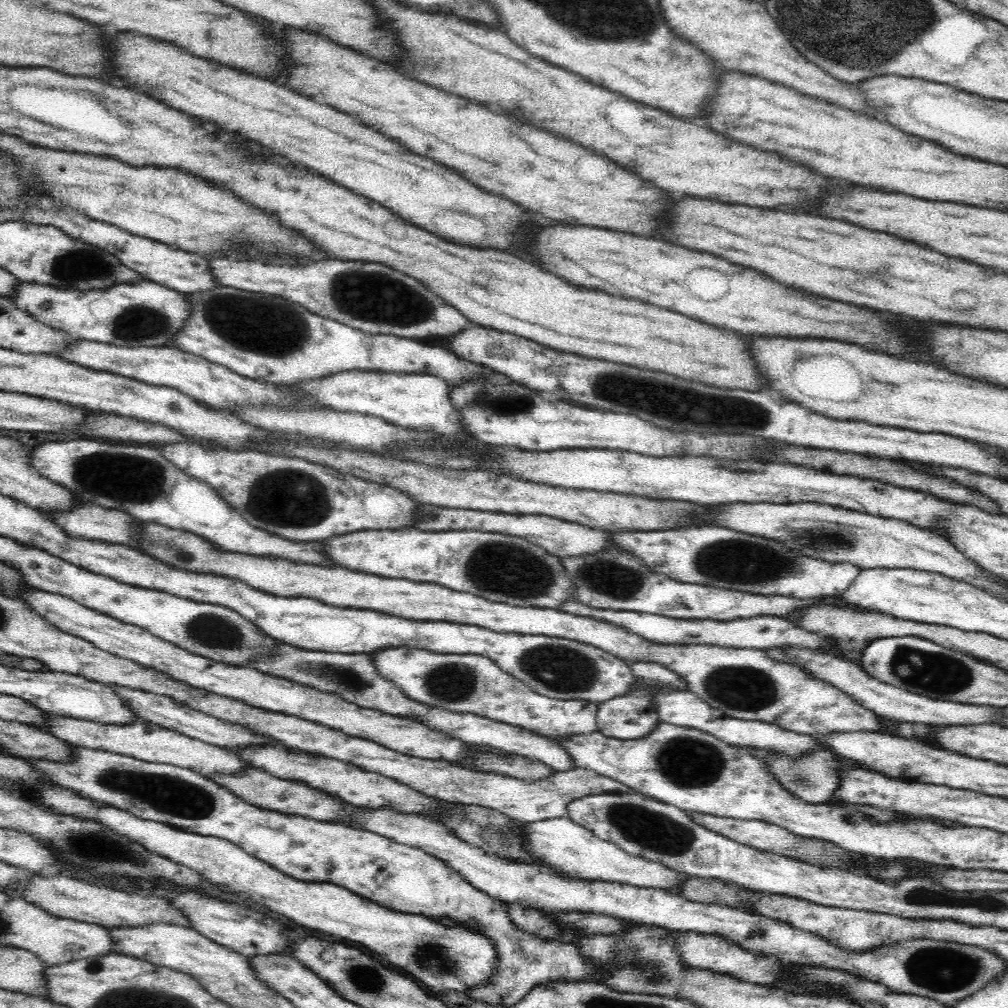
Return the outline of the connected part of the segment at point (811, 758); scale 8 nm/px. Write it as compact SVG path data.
M749 749L749 751L770 767L770 773L775 779L794 796L811 802L812 804L830 803L830 794L838 788L838 778L835 771L840 764L840 759L832 757L830 751L814 751L801 759L790 759L778 753L768 753L764 749Z

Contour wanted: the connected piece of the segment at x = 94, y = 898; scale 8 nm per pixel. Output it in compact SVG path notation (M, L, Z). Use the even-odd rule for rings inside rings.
M56 872L47 877L36 877L25 887L12 890L6 888L4 891L16 894L20 898L36 904L54 916L97 924L108 929L147 927L151 924L180 925L193 928L184 913L176 908L171 900L152 895L142 896L140 893L111 889L102 885L91 885L80 879L70 878Z

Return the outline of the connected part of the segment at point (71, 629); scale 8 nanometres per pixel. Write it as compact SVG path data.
M32 589L23 594L23 601L61 632L83 639L122 659L128 659L141 666L163 672L163 674L196 689L204 689L232 700L241 700L248 705L267 711L300 717L308 722L342 731L348 736L371 740L384 748L392 749L394 752L404 753L406 756L426 760L444 760L452 766L468 768L474 772L502 774L522 781L539 781L550 778L555 773L542 762L502 753L502 751L494 751L488 747L466 744L458 738L441 730L434 730L414 719L392 716L380 710L362 708L356 703L346 702L334 692L320 692L317 688L287 678L264 674L254 667L232 666L198 656L196 653L186 652L183 648L161 640L158 636L153 636L142 628L132 624L124 624L104 613L86 608L66 596Z

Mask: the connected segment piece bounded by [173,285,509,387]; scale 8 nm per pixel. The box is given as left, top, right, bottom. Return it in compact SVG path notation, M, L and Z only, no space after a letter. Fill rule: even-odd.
M220 285L216 290L196 292L186 295L189 302L189 319L185 327L173 338L175 346L184 352L201 356L214 364L220 364L236 372L240 376L260 380L276 385L294 385L304 381L317 381L328 378L339 372L370 371L387 373L428 373L439 376L450 387L466 381L482 379L490 383L509 381L491 368L476 364L456 356L454 351L444 348L434 348L436 344L422 344L415 340L392 335L376 335L356 330L340 321L321 317L311 313L306 307L299 305L286 308L289 300L280 296L242 292L236 288L226 288Z

